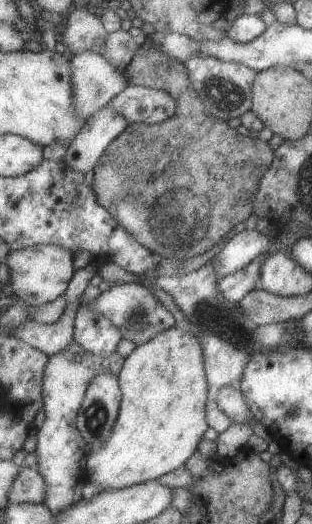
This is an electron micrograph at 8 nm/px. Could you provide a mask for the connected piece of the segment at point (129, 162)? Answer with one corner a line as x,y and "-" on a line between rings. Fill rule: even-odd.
147,42
139,46
135,58
132,59
127,67
129,80
131,85
148,86
164,90
175,97
177,101
177,112
174,117
162,122
161,124
145,124
140,122
131,123
110,145
106,148
102,161
94,169
94,181
92,183
93,190
97,195
98,202
101,206
111,211
119,222
129,231
141,244
144,244
150,251
153,251
159,257
175,259
192,259
195,255
204,255
205,251
215,251
224,239
232,231
232,227
236,227
238,223
244,223
252,215
252,211
256,209
256,195
260,193
260,186
263,177
267,174
270,166
275,160
275,150
268,145
267,141
259,139
250,139
248,136
243,136
236,131
236,128
230,128
228,120
217,118
214,114
208,113
203,104
203,99
197,94
196,88
192,85
189,69
186,64
180,63
178,60
169,58
168,55
160,52

